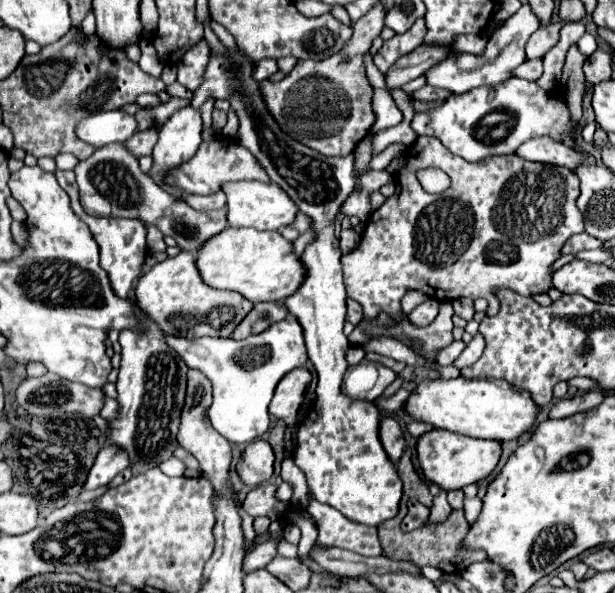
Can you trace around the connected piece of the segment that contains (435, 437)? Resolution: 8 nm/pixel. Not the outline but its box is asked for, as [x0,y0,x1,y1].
[418,428,502,490]

